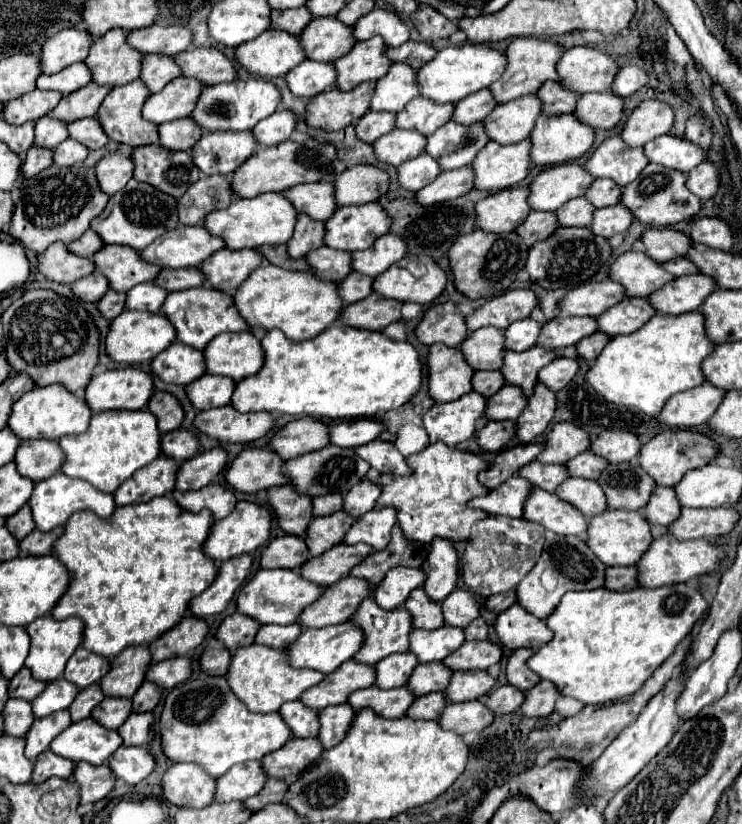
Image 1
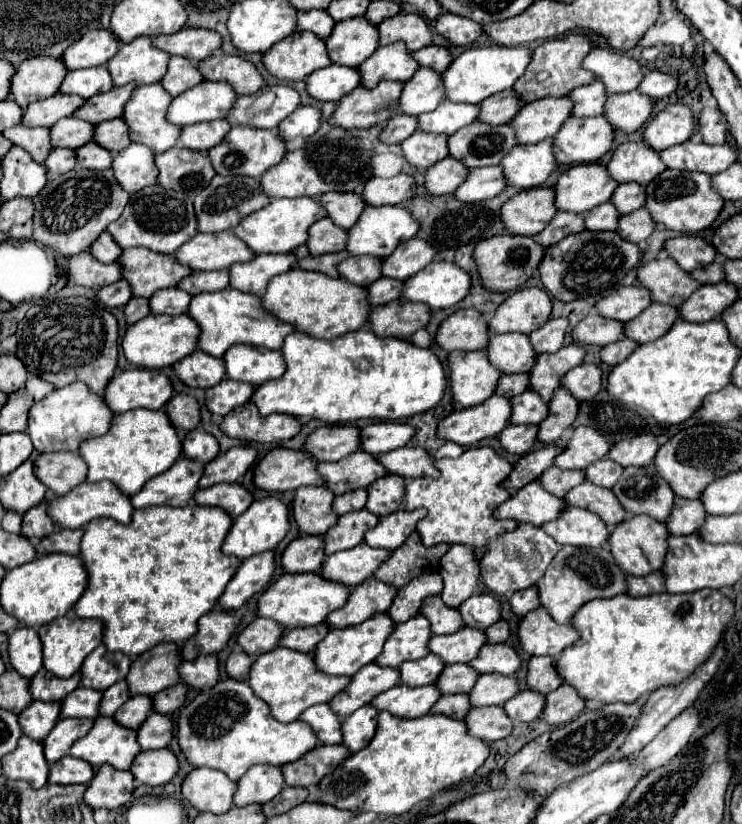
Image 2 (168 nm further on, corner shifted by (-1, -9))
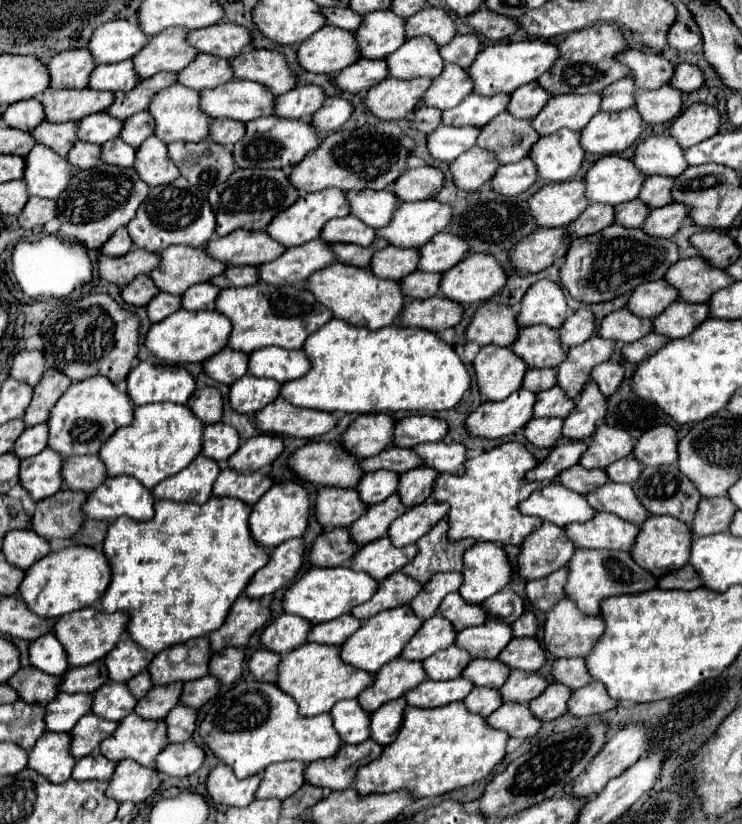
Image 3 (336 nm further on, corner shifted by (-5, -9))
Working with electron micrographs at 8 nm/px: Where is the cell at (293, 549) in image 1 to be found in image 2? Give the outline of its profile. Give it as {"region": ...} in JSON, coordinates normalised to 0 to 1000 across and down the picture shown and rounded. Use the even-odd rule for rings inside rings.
{"region":[[[403,650],[379,675],[384,694],[430,694],[438,677],[435,650]]]}

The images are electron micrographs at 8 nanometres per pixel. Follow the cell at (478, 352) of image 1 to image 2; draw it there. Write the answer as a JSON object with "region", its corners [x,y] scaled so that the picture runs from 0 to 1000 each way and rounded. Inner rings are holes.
{"region":[[[667,405],[656,420],[659,437],[670,442],[681,454],[713,451],[721,444],[724,427],[710,405]]]}

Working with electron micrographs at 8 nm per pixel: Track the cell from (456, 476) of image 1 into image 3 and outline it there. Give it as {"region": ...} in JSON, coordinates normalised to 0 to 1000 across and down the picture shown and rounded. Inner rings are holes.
{"region":[[[681,536],[662,549],[651,549],[643,556],[627,558],[627,573],[621,578],[592,575],[578,607],[605,612],[602,653],[637,653],[643,658],[664,658],[673,663],[702,660],[705,653],[729,636],[726,629],[705,626],[697,617],[697,612],[708,607],[716,597],[721,597],[721,592],[732,590],[732,585],[708,585],[708,575],[721,566],[724,558],[699,536]]]}

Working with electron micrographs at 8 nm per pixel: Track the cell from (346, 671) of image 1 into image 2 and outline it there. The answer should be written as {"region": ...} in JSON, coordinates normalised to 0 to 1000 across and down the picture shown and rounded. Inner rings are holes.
{"region":[[[495,806],[489,808],[473,825],[473,830],[451,845],[443,854],[457,864],[460,871],[476,867],[481,859],[500,854],[500,850],[535,833],[538,830],[538,811],[524,811],[524,808],[508,808],[508,806]]]}

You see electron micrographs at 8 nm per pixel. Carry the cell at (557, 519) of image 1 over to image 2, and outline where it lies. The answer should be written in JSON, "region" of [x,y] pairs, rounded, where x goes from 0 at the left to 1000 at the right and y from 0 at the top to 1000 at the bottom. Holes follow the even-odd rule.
{"region":[[[764,614],[753,631],[729,638],[753,660],[770,663],[813,663],[821,655],[821,638],[805,624],[786,617]]]}

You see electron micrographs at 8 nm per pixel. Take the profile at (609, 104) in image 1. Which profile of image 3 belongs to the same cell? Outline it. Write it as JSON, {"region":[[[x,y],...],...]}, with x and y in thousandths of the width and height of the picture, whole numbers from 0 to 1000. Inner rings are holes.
{"region":[[[904,104],[885,109],[856,109],[856,131],[872,150],[902,148],[918,136],[918,112]]]}

